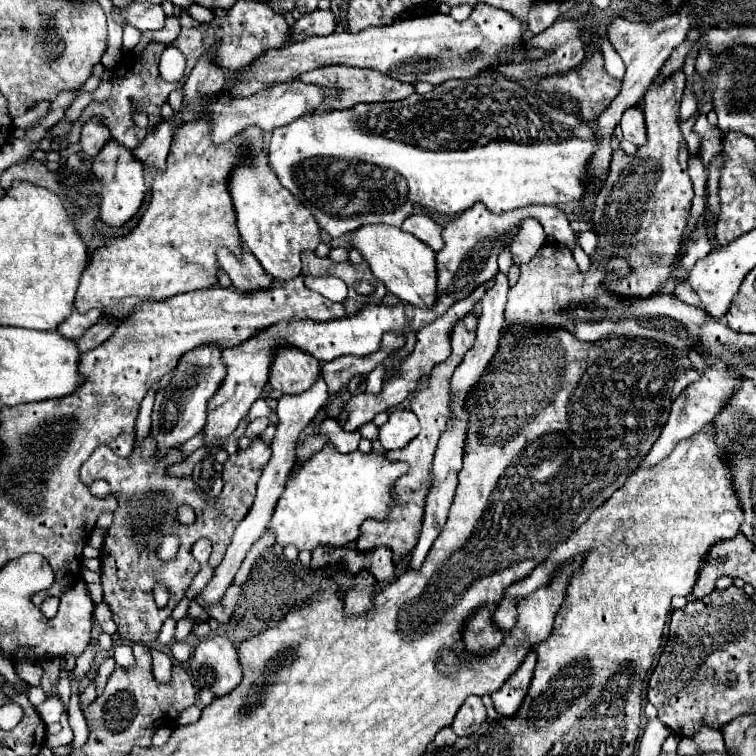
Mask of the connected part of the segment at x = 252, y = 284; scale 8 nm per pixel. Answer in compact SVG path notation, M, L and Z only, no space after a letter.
M221 249L217 251L217 259L239 293L253 293L271 287L273 279L265 275L263 267L259 267L259 261L253 255L243 253L243 259L239 261L235 259L235 255L231 255L231 251Z

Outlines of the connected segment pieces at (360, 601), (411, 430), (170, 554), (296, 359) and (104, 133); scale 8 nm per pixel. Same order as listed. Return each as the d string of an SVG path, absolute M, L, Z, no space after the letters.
M361 571L355 577L357 585L347 589L347 597L345 597L345 613L347 615L361 615L363 611L371 609L371 599L373 599L373 581L375 577L369 571Z
M393 411L389 421L379 427L379 443L387 451L403 449L411 439L419 435L419 421L411 411Z
M165 537L157 555L159 555L159 559L175 559L177 549L179 549L179 539L177 537Z
M281 347L271 367L269 385L283 395L299 395L311 389L319 379L319 371L321 363L311 359L311 355L295 351L295 347Z
M91 117L81 129L81 147L89 157L95 157L103 149L103 143L107 143L109 139L111 131L105 125L103 117Z

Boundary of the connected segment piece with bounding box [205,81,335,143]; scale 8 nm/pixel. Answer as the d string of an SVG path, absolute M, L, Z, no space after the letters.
M291 81L291 83L277 83L271 87L265 87L263 91L251 95L251 97L229 97L223 95L219 99L209 99L205 109L213 107L213 139L215 143L225 143L229 141L233 135L237 135L239 131L255 125L263 131L273 131L277 127L283 127L315 109L319 109L319 105L323 103L323 99L327 95L335 95L335 91L325 91L321 87L315 85L307 85L301 81Z

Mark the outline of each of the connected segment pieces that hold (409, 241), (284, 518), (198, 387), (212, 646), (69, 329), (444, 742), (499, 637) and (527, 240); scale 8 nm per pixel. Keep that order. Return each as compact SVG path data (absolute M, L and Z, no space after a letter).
M367 225L353 231L351 243L361 251L363 259L369 263L373 275L387 287L389 293L399 297L403 303L431 309L437 301L437 267L435 253L413 235L387 227L387 225Z
M329 443L309 461L295 465L287 479L287 489L277 501L269 527L283 547L295 545L297 549L313 551L317 545L341 547L353 543L361 533L363 521L383 521L389 515L391 505L397 499L395 483L407 469L407 463L393 463L383 453L353 451L343 455Z
M201 345L201 347L187 351L179 359L177 367L173 369L171 381L157 393L155 409L153 409L153 417L151 417L151 421L153 421L151 435L155 437L155 441L159 445L159 453L173 449L203 431L203 427L207 423L209 399L217 393L219 385L223 383L223 375L227 373L225 363L221 359L221 351L223 351L223 347L217 347L217 345L215 347Z
M223 635L203 639L193 651L189 673L193 679L203 679L217 697L223 697L241 681L237 649Z
M73 309L73 313L67 317L67 321L61 323L61 327L57 329L57 333L61 333L63 337L69 337L69 339L79 339L101 317L103 317L101 309L91 309L87 313L79 313L77 309Z
M445 727L445 729L441 729L441 735L435 737L435 741L433 741L433 749L449 747L449 745L453 745L455 741L457 741L457 735L453 735L453 731L451 731L449 727Z
M487 607L475 611L475 615L469 619L465 633L463 633L465 645L475 655L489 655L499 641L503 641L503 633L495 627L491 619L491 611Z
M535 219L523 221L523 225L515 233L513 243L509 247L515 265L529 263L537 255L537 251L545 245L545 239L547 239L547 235L545 235L543 227L539 227L539 223L535 223Z

